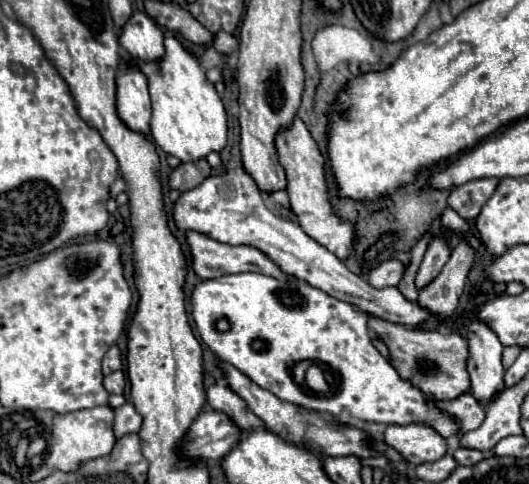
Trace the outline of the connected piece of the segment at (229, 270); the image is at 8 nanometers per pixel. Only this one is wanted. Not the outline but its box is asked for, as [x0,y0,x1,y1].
[187,231,293,279]

